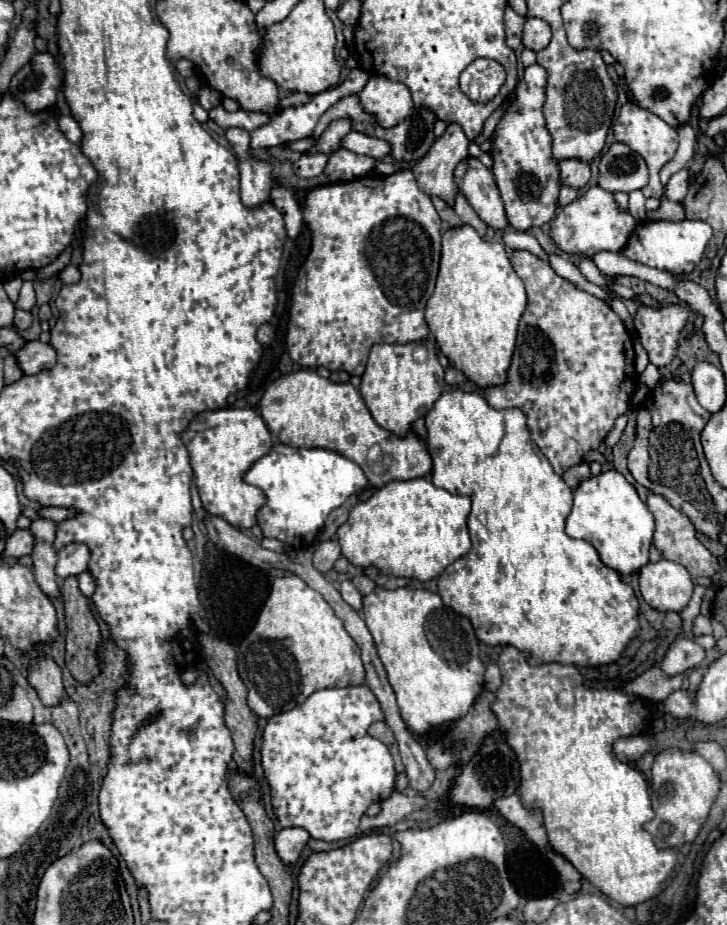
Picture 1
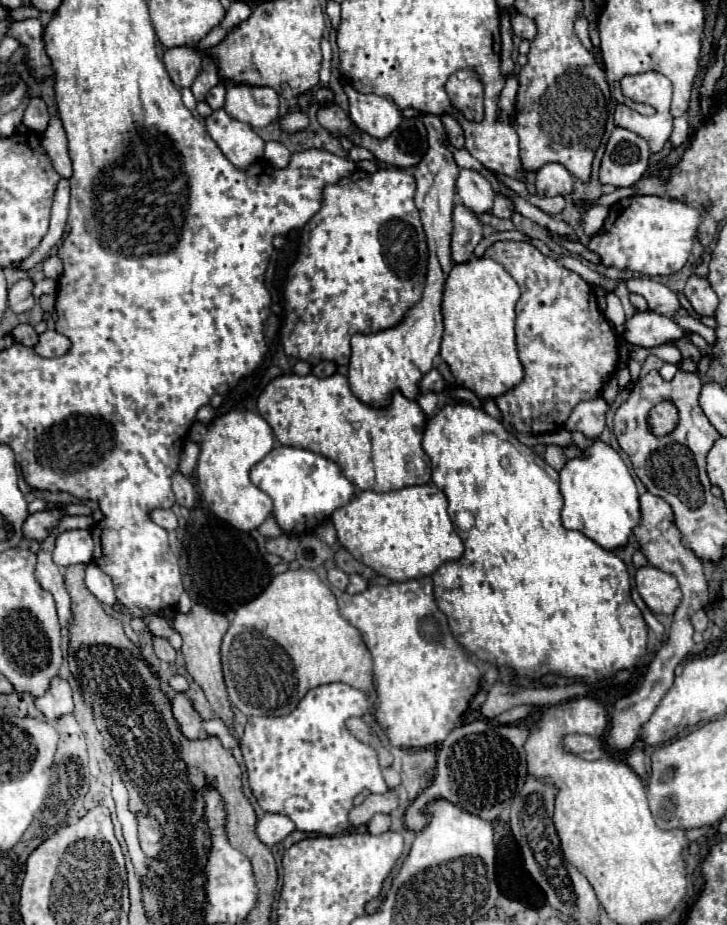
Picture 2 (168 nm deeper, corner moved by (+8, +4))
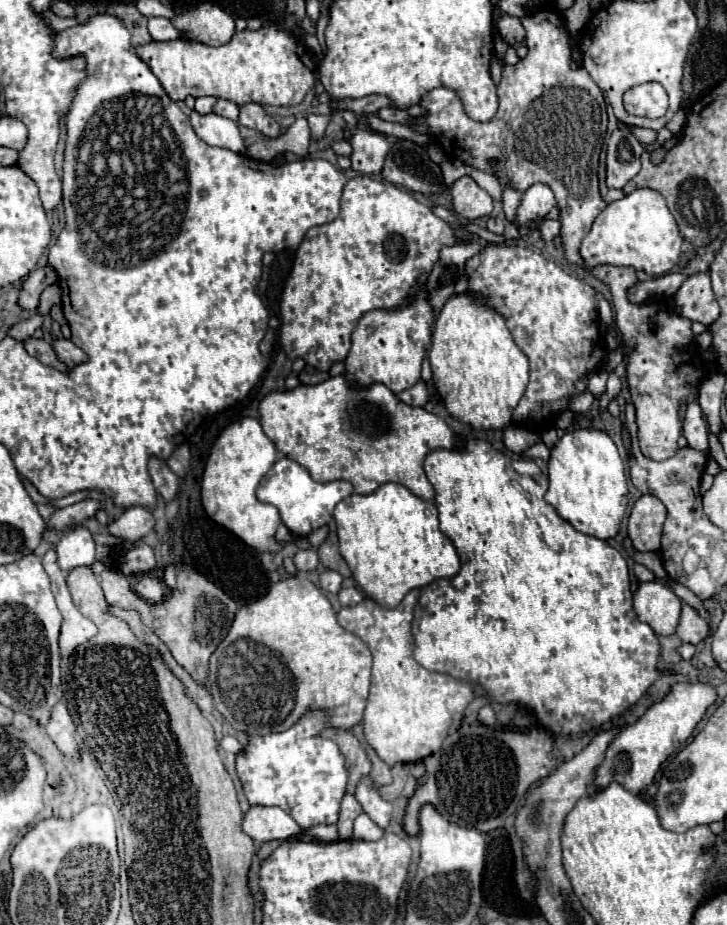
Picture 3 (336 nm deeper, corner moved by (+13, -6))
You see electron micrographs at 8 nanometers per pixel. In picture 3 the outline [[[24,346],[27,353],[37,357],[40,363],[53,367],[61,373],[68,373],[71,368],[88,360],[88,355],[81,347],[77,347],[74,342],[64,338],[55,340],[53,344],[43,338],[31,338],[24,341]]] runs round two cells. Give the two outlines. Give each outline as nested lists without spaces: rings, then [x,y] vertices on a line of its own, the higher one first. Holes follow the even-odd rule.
[[[31,338],[24,341],[24,346],[28,354],[32,357],[37,357],[40,363],[43,363],[47,367],[53,367],[61,373],[68,373],[71,368],[65,365],[54,352],[53,344],[48,343],[43,338]]]
[[[64,338],[53,342],[53,349],[58,359],[69,368],[76,367],[76,365],[85,363],[88,360],[88,355],[81,347],[77,347],[74,342]]]

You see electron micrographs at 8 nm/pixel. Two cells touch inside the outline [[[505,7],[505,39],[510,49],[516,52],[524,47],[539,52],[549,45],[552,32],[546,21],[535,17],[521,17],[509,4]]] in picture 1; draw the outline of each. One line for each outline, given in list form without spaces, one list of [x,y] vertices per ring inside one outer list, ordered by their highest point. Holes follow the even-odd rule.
[[[509,4],[505,6],[504,11],[504,22],[505,22],[505,39],[508,47],[513,49],[514,52],[520,50],[522,47],[521,37],[523,32],[523,27],[525,25],[525,21],[527,21],[527,17],[521,17],[521,15],[517,15],[517,12],[514,11]]]
[[[529,17],[526,20],[522,32],[523,37],[521,37],[522,47],[534,52],[545,49],[552,38],[551,26],[543,19],[535,17]]]

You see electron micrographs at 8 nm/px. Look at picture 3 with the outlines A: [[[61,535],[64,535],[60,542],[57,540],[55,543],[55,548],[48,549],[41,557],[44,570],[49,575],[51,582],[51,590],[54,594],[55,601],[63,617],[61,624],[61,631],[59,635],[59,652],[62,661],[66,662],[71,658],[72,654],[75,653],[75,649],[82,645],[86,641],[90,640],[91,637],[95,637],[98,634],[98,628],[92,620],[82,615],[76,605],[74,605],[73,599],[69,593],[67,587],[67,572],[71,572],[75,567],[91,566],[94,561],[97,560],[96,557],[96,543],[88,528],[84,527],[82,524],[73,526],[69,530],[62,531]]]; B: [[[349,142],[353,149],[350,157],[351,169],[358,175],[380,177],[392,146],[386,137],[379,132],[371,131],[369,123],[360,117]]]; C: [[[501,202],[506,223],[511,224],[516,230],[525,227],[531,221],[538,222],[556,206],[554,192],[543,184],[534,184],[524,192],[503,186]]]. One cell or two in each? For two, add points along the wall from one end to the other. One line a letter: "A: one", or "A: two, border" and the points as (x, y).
A: two, border (55, 548), (57, 565), (65, 573)
B: one
C: two, border (522, 192), (519, 203), (515, 208), (512, 223)

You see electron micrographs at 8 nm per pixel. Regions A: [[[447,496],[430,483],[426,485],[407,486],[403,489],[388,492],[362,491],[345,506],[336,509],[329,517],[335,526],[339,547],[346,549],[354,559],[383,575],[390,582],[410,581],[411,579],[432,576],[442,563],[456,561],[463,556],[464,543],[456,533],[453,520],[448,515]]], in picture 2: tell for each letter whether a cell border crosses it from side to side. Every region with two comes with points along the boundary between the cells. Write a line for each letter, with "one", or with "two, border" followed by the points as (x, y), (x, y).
A: one

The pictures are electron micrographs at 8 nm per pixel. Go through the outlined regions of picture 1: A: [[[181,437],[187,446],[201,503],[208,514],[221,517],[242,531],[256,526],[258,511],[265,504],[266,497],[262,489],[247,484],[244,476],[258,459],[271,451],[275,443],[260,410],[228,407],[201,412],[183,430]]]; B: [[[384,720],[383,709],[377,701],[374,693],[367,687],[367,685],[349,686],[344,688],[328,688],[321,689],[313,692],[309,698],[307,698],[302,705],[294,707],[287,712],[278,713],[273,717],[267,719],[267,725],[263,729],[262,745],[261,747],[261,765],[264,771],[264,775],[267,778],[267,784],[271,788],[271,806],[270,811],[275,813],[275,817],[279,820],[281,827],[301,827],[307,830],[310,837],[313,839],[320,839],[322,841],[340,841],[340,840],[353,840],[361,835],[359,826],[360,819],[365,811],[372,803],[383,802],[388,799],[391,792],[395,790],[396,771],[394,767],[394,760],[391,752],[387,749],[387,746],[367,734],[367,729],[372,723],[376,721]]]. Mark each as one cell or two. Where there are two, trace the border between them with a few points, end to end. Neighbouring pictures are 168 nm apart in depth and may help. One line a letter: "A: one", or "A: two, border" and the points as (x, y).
A: one
B: one

